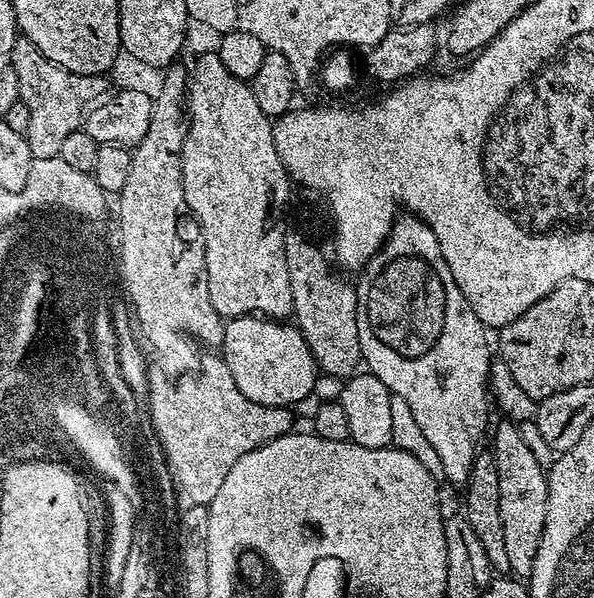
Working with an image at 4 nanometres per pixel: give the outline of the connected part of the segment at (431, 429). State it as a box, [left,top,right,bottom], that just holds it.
[354,216,493,487]

